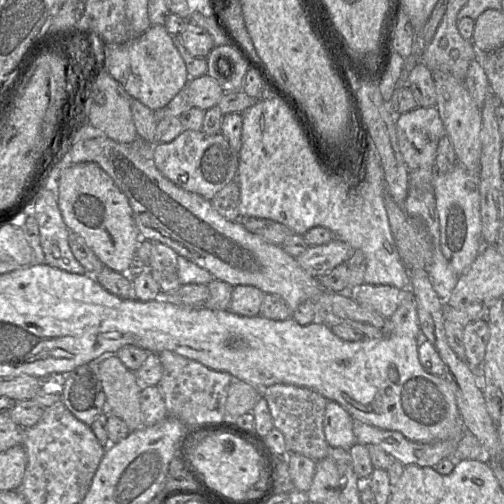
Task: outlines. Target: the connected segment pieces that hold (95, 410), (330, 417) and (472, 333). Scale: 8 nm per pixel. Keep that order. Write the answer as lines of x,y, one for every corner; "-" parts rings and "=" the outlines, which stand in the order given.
91,361
88,364
77,367
72,372
61,373
66,377
61,401
79,421
87,426
91,426
95,419
102,413
107,413
106,395
99,378
99,365
93,364
93,361
=
328,401
323,421
325,439
332,448
349,450
356,443
354,419
338,403
=
486,319
473,321
463,328
465,360
473,368
480,368
489,340
489,324

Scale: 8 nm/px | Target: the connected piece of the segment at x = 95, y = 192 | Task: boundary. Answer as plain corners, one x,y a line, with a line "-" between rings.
80,162
61,170
58,206
68,229
80,235
105,266
127,273
141,236
128,198
97,163

